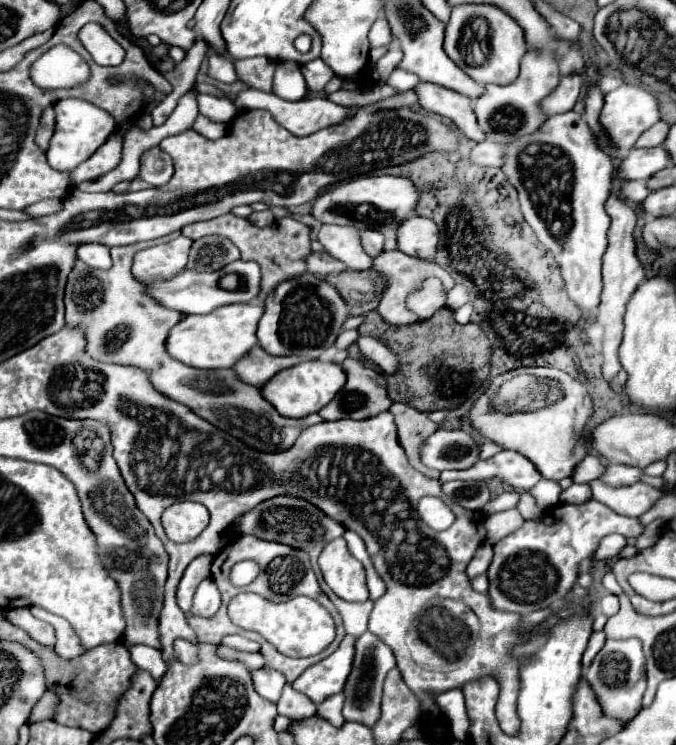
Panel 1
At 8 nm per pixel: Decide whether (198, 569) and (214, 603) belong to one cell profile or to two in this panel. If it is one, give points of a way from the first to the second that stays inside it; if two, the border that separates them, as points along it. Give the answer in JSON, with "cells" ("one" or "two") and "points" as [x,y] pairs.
{"cells":"two","points":[[188,615],[194,595],[196,594],[196,591],[198,590],[200,583],[202,583],[202,581],[206,580],[207,578],[211,577]]}

